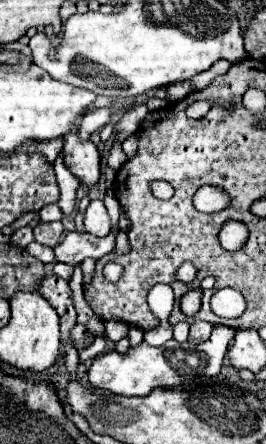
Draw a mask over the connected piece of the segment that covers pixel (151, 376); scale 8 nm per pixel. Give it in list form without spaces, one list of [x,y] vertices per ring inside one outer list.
[[[214,326],[212,336],[200,344],[190,344],[190,342],[180,344],[176,340],[168,340],[160,348],[142,342],[136,348],[128,348],[126,354],[118,354],[116,350],[112,350],[94,358],[88,370],[88,380],[94,388],[110,390],[114,394],[124,394],[124,396],[146,396],[154,388],[178,388],[178,386],[184,388],[192,384],[202,384],[208,378],[220,374],[222,360],[228,352],[228,342],[232,340],[234,334],[236,334],[234,328]]]

